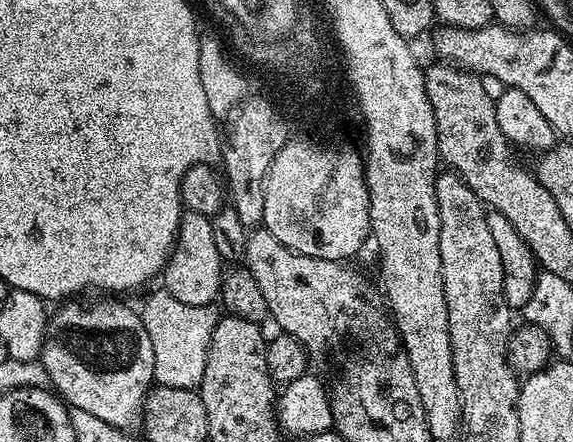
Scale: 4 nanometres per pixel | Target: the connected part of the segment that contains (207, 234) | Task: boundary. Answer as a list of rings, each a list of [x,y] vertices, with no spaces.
[[[186,212],[178,227],[178,242],[174,253],[170,255],[164,269],[164,288],[179,302],[189,306],[214,304],[222,290],[223,249],[216,246],[216,237],[212,235],[212,219],[204,214]]]

